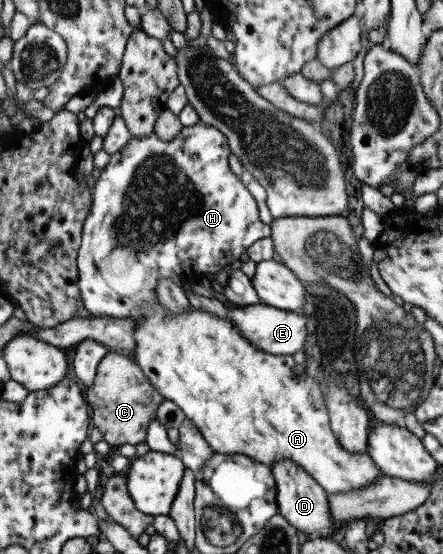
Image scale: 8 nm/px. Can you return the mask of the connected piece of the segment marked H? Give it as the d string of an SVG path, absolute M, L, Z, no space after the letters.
M196 122L189 126L182 126L178 133L169 140L161 140L152 133L146 137L130 138L121 148L110 157L106 165L100 170L100 176L91 189L91 206L84 218L81 229L81 244L79 245L77 265L77 286L80 292L84 309L91 313L90 318L123 318L141 315L141 305L155 299L155 287L159 279L188 279L208 274L216 274L220 268L238 259L241 253L247 250L254 242L271 235L268 224L258 220L256 203L248 190L244 188L240 179L228 168L228 155L230 155L227 141L221 131L208 126L203 122Z

